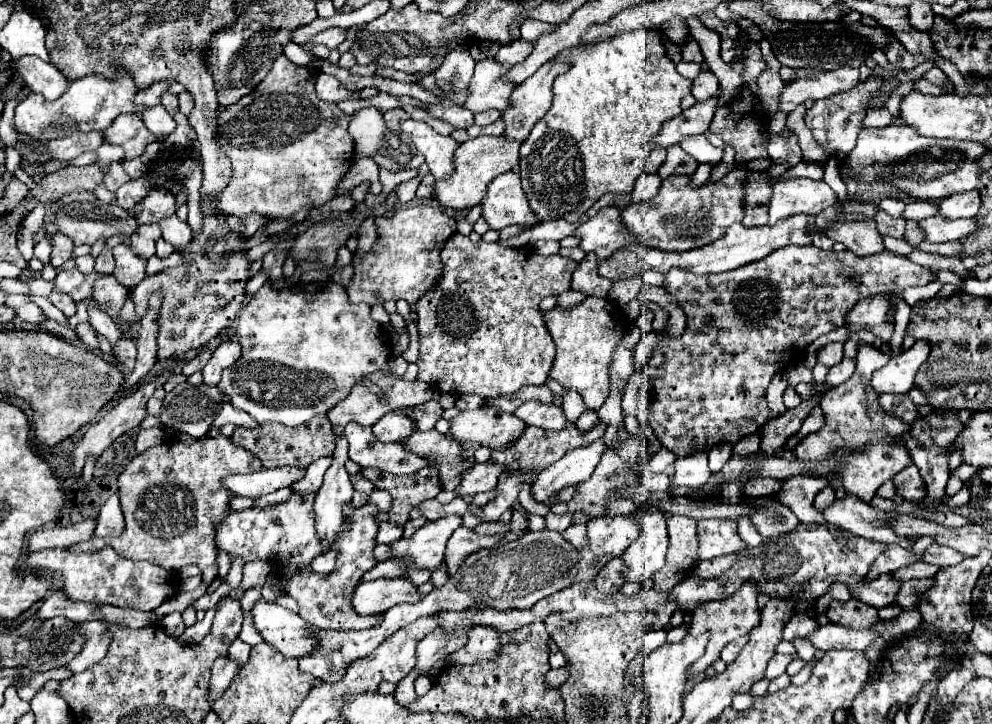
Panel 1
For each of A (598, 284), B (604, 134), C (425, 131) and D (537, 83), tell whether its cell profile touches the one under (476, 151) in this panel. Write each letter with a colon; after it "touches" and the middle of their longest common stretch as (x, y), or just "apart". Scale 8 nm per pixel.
A: apart
B: touches (518, 155)
C: touches (452, 165)
D: touches (511, 139)

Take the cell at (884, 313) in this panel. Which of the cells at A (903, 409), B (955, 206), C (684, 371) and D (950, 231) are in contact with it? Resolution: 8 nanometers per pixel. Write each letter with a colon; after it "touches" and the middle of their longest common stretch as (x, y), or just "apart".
A: apart
B: apart
C: touches (860, 300)
D: apart

